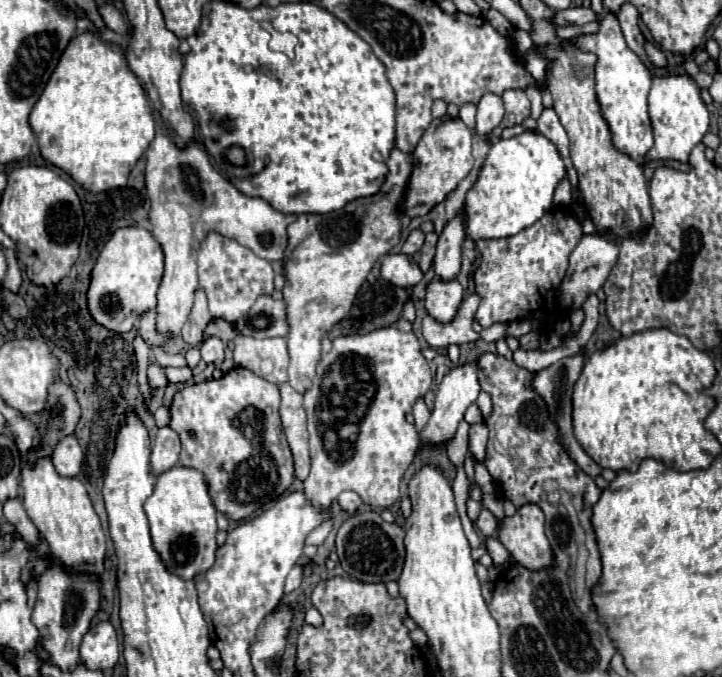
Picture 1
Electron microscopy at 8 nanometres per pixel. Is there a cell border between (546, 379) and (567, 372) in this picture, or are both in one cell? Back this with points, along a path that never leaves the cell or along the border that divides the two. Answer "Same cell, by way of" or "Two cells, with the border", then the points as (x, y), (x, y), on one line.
Same cell, by way of (557, 376)

